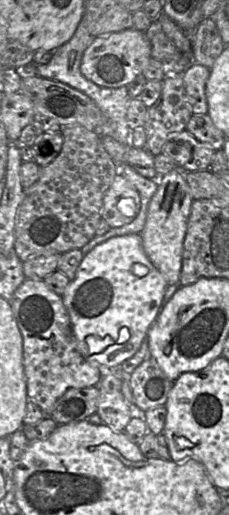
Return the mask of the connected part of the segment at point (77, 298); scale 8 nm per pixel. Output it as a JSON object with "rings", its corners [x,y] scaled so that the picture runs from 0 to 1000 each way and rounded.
{"rings":[[[611,454],[498,458],[419,476],[367,495],[328,540],[266,575],[306,614],[349,687],[389,705],[441,713],[441,718],[524,715],[638,658],[646,641],[707,602],[729,557],[725,542],[633,493]]]}

